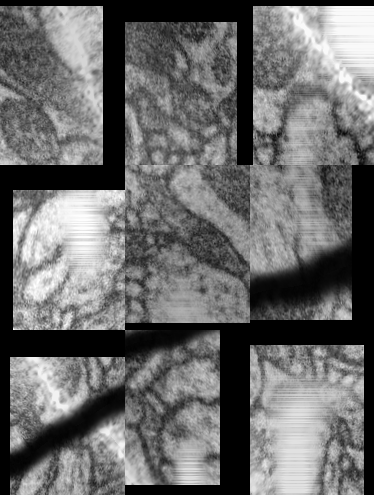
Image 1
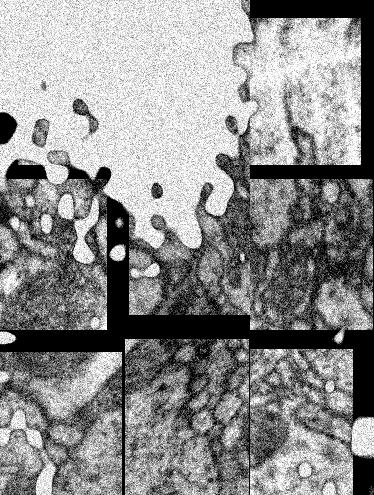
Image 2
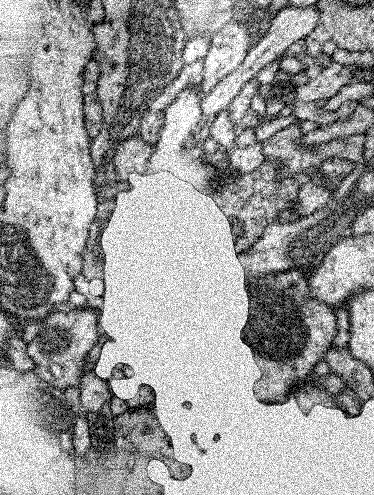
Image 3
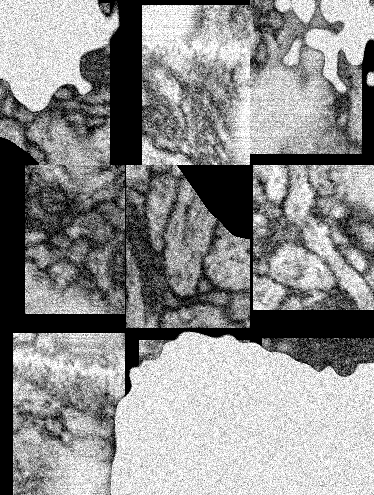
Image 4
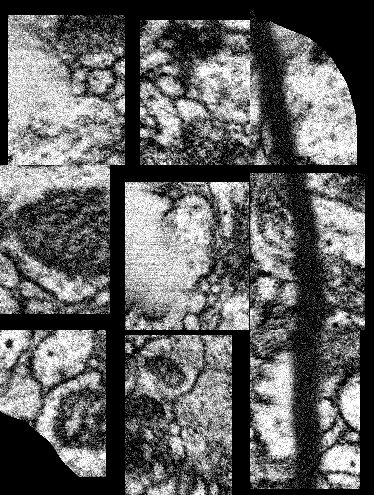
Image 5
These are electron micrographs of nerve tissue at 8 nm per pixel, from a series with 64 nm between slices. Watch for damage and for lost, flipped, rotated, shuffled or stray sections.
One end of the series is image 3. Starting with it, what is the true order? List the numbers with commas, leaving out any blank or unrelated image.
3, 4, 2, 1, 5

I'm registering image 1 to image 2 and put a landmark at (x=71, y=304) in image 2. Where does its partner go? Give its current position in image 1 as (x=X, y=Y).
(x=240, y=179)

